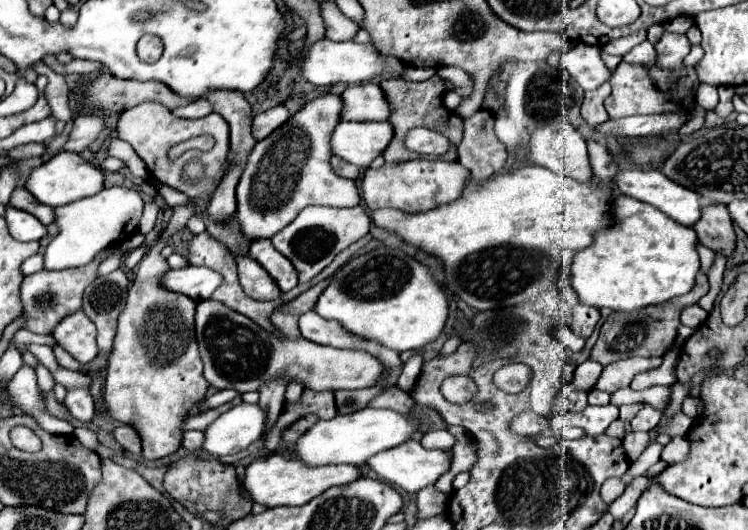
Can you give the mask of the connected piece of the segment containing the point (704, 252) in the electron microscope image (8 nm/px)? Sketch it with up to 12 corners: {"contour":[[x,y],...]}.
{"contour":[[701,243],[697,251],[701,257],[703,273],[709,271],[713,263],[713,251]]}

